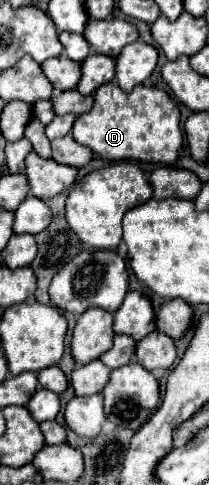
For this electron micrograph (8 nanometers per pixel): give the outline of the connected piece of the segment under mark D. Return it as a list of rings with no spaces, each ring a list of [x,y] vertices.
[[[116,81],[96,89],[94,107],[76,117],[72,137],[106,161],[146,161],[158,165],[174,165],[184,145],[180,111],[168,93],[146,85],[126,93]]]

